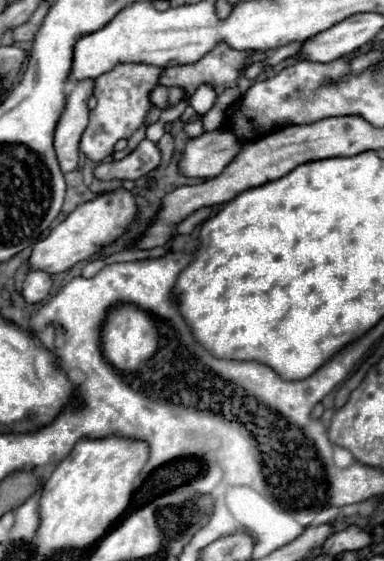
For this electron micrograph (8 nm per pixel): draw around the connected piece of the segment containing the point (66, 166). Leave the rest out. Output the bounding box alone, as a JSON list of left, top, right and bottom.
[54,79,94,173]

